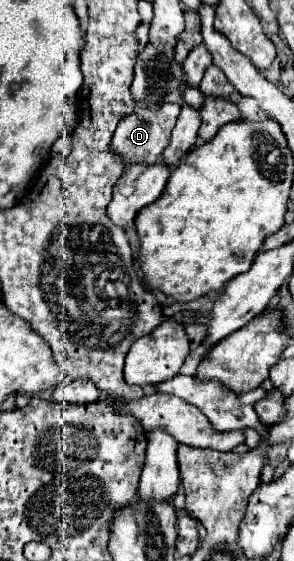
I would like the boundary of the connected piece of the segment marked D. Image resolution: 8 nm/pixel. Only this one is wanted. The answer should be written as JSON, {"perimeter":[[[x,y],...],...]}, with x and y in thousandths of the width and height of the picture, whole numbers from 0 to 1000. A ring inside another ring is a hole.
{"perimeter":[[[551,184],[544,198],[503,198],[483,194],[469,201],[449,201],[435,209],[422,209],[401,219],[401,230],[381,244],[381,266],[401,280],[415,280],[422,287],[483,287],[483,291],[531,291],[565,258],[578,255],[578,237],[599,223],[599,212],[612,205],[612,187],[599,184]]]}

